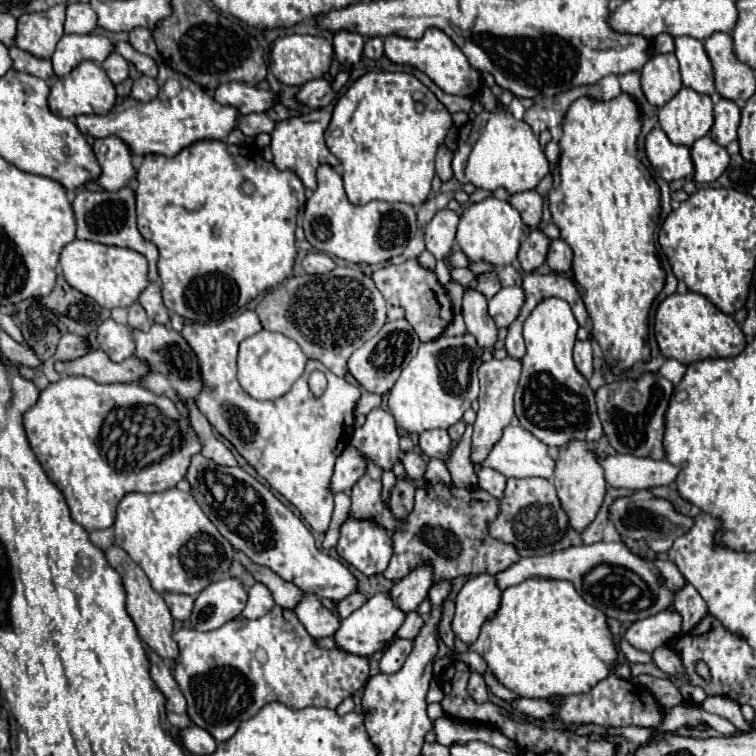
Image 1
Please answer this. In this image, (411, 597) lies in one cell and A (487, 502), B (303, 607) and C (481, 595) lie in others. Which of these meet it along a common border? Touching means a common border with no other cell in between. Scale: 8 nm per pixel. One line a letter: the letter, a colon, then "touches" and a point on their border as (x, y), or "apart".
A: touches (417, 566)
B: apart
C: apart

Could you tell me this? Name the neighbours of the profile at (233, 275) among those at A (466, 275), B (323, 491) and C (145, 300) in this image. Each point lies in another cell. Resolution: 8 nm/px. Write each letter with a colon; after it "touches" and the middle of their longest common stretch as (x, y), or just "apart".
A: apart
B: touches (217, 321)
C: touches (162, 299)

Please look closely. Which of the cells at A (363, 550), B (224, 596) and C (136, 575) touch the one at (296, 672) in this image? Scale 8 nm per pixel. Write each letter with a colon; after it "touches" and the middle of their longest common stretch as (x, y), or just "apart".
A: apart
B: touches (214, 628)
C: touches (177, 646)

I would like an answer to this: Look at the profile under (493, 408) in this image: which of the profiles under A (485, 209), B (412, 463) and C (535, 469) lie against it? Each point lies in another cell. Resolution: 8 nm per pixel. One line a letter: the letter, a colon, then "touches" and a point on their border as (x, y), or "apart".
A: apart
B: apart
C: touches (497, 441)

